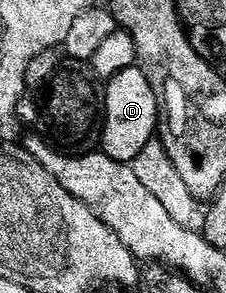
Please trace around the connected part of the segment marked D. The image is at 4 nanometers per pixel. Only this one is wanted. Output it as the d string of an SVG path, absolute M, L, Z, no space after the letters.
M135 65L126 68L105 84L101 150L109 159L117 163L133 164L140 149L144 149L144 145L155 138L159 127L160 99L141 67Z

